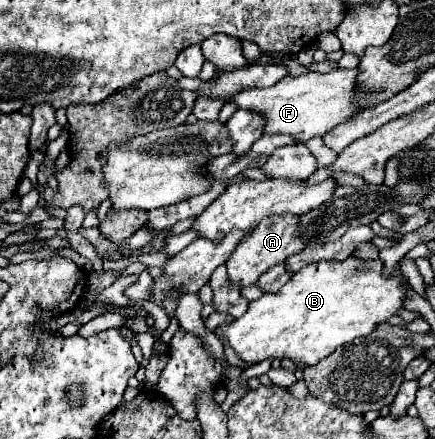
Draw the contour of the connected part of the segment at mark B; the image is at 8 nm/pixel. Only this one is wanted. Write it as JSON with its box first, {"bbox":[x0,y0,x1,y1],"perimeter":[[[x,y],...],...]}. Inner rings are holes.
{"bbox":[214,257,404,367],"perimeter":[[[348,257],[346,261],[320,261],[306,265],[278,293],[266,293],[260,299],[250,301],[248,311],[242,317],[218,325],[214,333],[226,347],[234,349],[246,365],[254,365],[264,359],[292,359],[294,363],[308,367],[328,357],[336,347],[350,343],[356,337],[370,335],[378,323],[386,321],[390,315],[396,315],[404,301],[400,275],[402,273],[396,271],[392,279],[384,279],[380,259],[364,261]]]}

